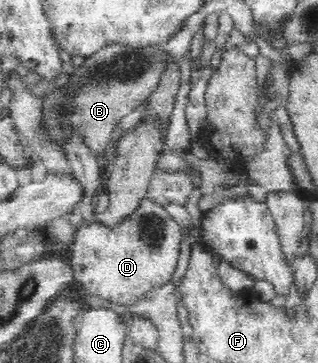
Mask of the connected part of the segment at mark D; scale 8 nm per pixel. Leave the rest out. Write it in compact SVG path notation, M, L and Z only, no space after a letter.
M144 196L139 207L113 226L100 222L78 226L70 245L74 280L114 305L134 305L146 293L170 283L182 249L182 227L157 201Z

